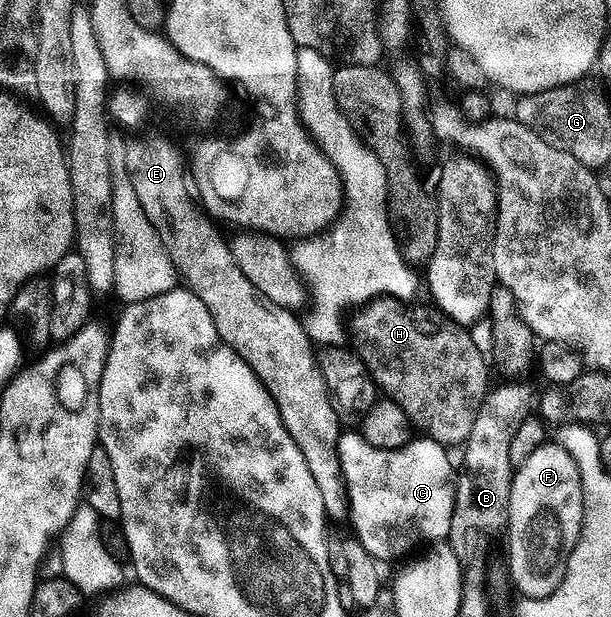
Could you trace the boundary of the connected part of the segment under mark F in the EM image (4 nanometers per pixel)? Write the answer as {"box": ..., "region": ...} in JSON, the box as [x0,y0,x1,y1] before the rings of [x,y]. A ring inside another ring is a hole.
{"box":[507,443,583,599],"region":[[[545,443],[514,470],[509,491],[507,569],[520,598],[545,599],[561,587],[569,555],[583,526],[583,488],[577,463],[565,447]]]}

